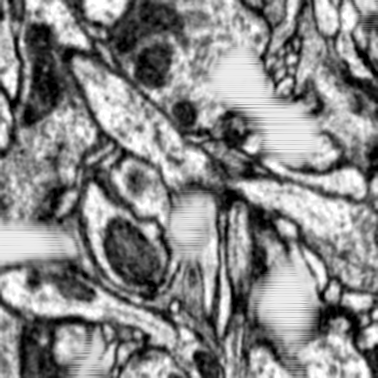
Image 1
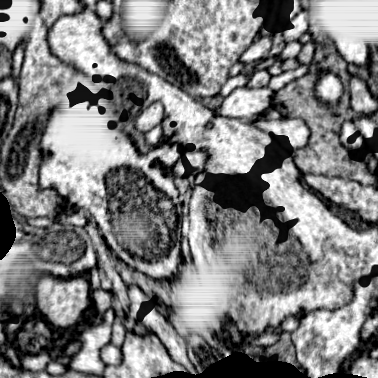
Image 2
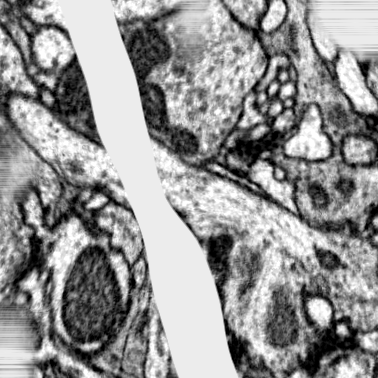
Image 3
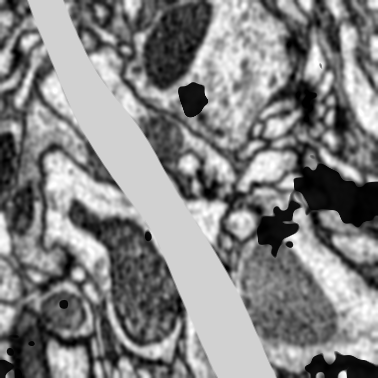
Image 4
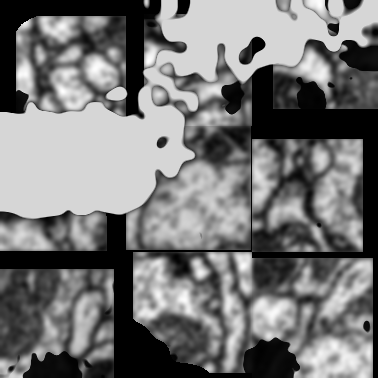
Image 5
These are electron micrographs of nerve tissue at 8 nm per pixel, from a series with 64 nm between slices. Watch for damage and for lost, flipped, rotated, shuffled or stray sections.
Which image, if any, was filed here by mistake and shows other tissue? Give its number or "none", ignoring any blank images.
5

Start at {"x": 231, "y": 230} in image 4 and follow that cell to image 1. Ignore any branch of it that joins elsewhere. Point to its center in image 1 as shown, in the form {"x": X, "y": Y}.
{"x": 143, "y": 187}

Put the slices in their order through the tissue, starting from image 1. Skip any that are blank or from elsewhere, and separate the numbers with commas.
1, 3, 2, 4

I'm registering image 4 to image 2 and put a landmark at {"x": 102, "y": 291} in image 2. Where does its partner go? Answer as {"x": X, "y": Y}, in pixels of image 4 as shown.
{"x": 96, "y": 363}

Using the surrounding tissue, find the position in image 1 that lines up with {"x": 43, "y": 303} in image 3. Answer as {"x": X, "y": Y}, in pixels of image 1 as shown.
{"x": 85, "y": 257}

